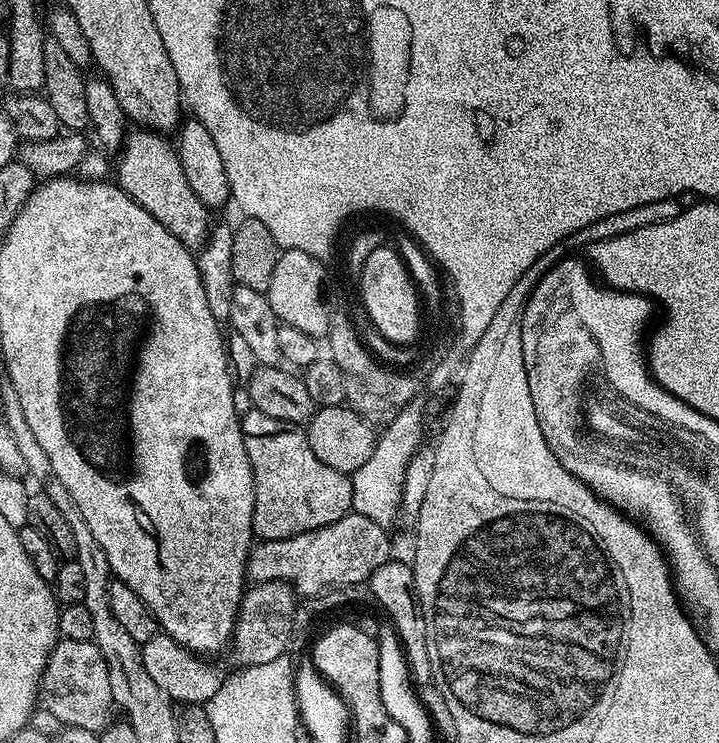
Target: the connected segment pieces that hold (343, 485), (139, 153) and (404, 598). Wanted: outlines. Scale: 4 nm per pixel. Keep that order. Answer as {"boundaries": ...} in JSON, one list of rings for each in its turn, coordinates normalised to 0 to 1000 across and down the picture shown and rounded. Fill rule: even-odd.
{"boundaries":[[[[349,553],[334,560],[334,577],[339,585],[342,611],[348,616],[353,643],[353,692],[350,719],[357,728],[396,727],[448,708],[470,703],[470,697],[490,688],[490,647],[481,637],[473,637],[437,611],[427,585],[416,575],[376,563],[376,557]]],[[[184,175],[174,182],[171,195],[166,201],[167,217],[160,217],[160,246],[197,283],[207,285],[216,296],[236,315],[248,320],[263,336],[275,336],[289,322],[292,281],[278,271],[275,261],[264,256],[264,245],[259,245],[259,234],[253,234],[250,206],[243,198],[232,194],[229,184],[204,175]],[[189,176],[189,178],[184,178]]],[[[541,751],[526,767],[520,767],[509,785],[516,806],[529,812],[529,818],[535,824],[538,833],[547,841],[555,856],[556,868],[562,873],[572,914],[580,922],[594,921],[599,917],[598,880],[592,880],[592,837],[579,803],[579,785],[573,771],[572,758],[562,759],[552,751]]]]}

